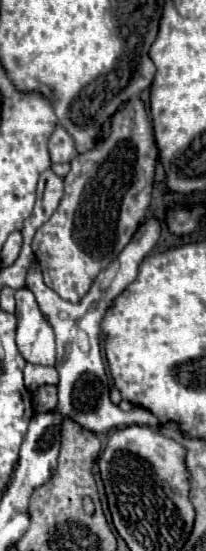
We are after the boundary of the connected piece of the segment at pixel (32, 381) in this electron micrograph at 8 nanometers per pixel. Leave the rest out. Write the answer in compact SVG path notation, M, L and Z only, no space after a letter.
M27 364L25 370L23 370L23 382L25 382L27 390L35 392L39 386L57 384L57 370L55 368L49 368L49 366Z

